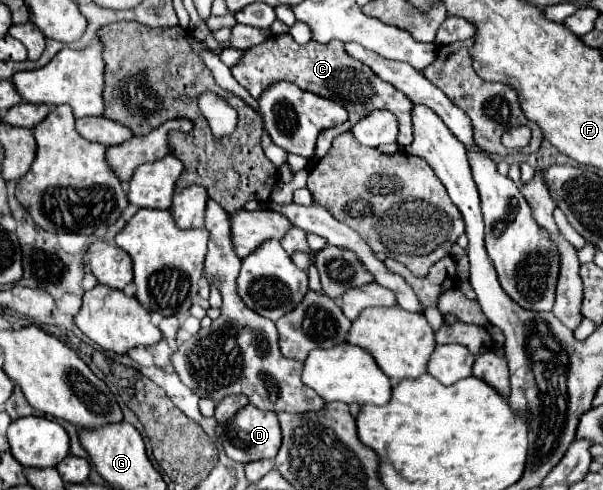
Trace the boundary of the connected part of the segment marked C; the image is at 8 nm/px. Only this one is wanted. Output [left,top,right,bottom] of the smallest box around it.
[231,35,413,159]

